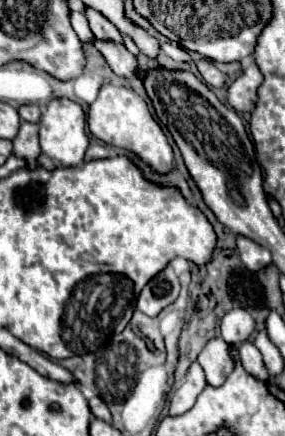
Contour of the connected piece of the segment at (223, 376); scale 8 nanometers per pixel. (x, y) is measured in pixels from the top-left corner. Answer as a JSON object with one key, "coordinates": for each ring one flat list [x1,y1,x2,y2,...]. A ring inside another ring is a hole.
{"coordinates":[[213,338,211,342,207,342,207,346,199,354,197,362,205,370,207,384,215,386,215,388,221,386,235,368,235,360,231,356,231,346,223,338]]}

